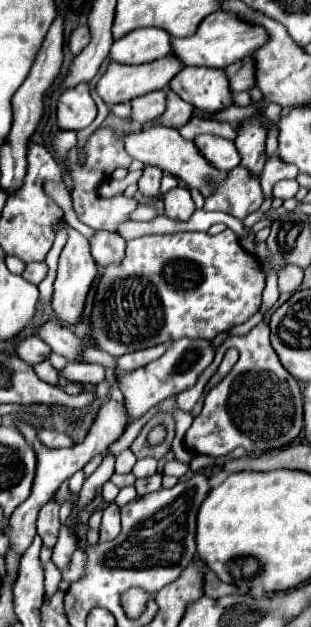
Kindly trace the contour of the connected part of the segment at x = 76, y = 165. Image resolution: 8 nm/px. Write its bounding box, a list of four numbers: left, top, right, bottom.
[69,126,137,232]

